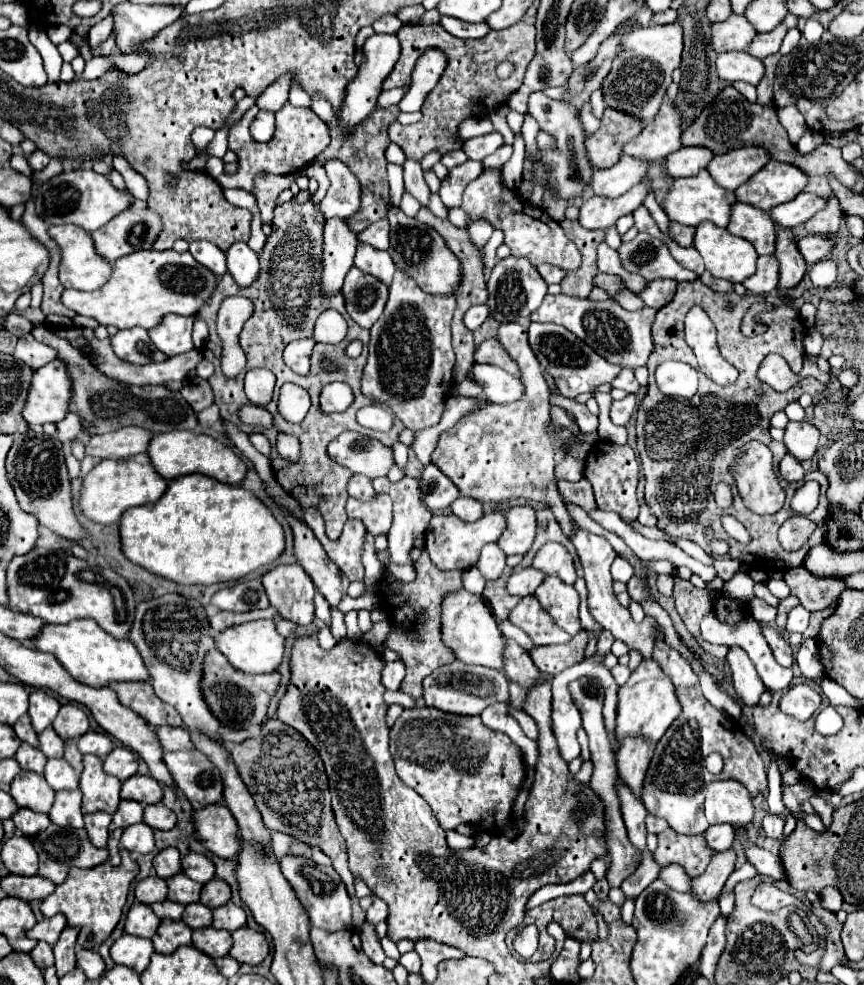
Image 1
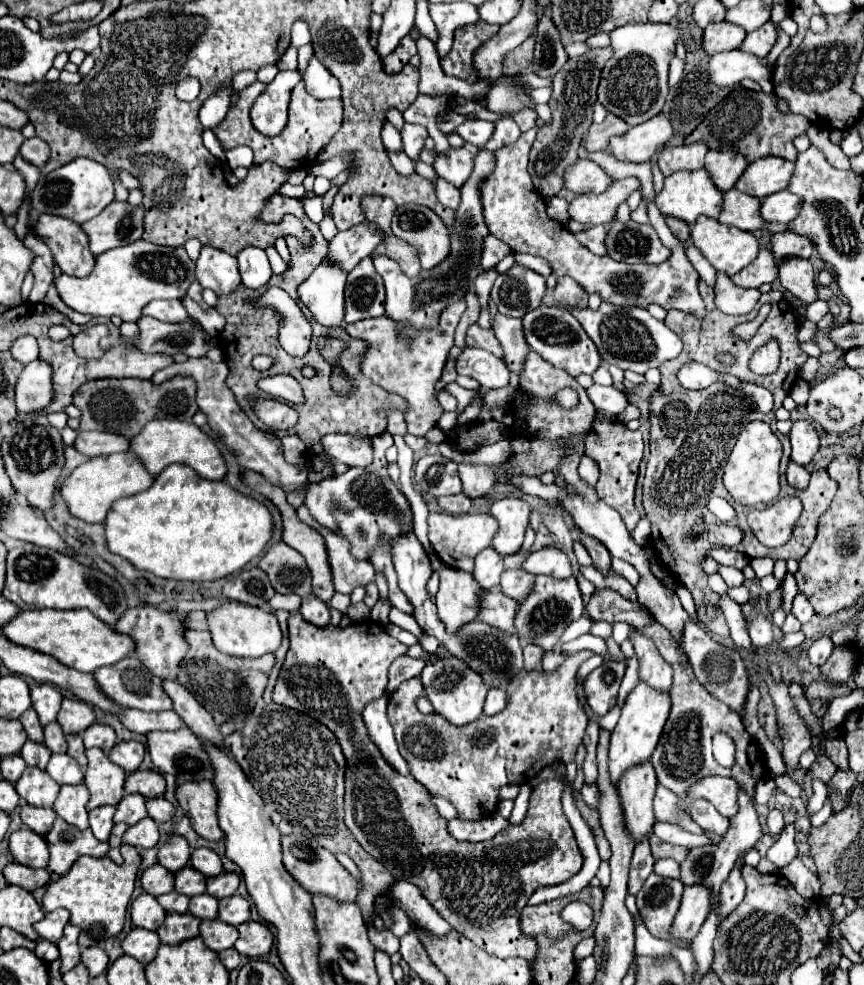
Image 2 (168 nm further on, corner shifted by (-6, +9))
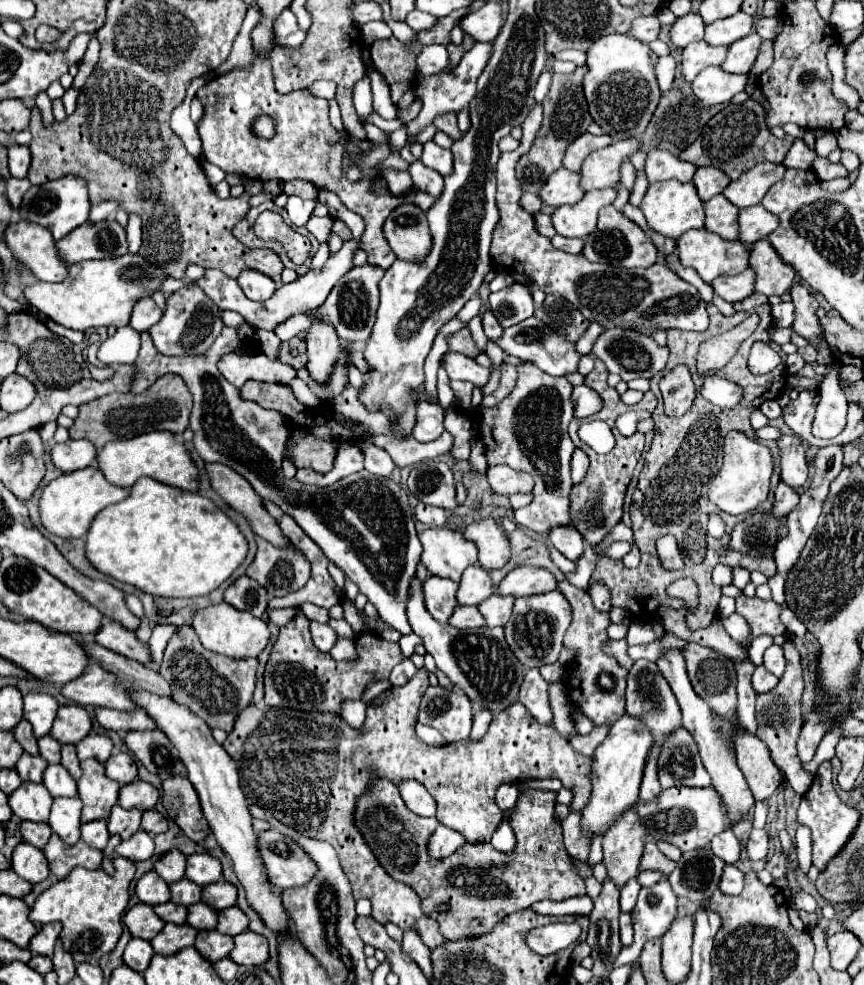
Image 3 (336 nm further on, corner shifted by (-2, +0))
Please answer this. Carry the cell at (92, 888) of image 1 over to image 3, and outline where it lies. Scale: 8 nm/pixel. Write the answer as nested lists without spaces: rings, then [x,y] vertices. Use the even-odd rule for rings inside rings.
[[[115,857],[113,865],[115,865],[115,875],[107,875],[103,869],[91,871],[91,869],[85,869],[85,867],[75,867],[65,879],[57,881],[47,891],[43,891],[37,897],[37,901],[35,901],[35,905],[29,913],[33,923],[53,923],[53,921],[63,923],[63,929],[61,929],[59,937],[61,937],[65,949],[73,955],[73,959],[77,963],[83,963],[83,961],[99,963],[99,957],[113,951],[119,937],[121,937],[121,931],[123,931],[121,917],[123,917],[123,913],[129,905],[129,885],[131,885],[133,875],[135,875],[135,865],[133,865],[133,861],[123,859],[123,857]]]

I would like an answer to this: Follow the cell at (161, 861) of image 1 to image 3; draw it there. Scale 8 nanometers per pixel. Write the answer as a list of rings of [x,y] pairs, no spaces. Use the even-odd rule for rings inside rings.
[[[171,849],[171,851],[167,851],[163,857],[157,859],[155,871],[157,871],[167,883],[179,881],[179,879],[183,879],[183,875],[185,875],[185,859],[187,859],[187,857],[185,857],[179,849]]]

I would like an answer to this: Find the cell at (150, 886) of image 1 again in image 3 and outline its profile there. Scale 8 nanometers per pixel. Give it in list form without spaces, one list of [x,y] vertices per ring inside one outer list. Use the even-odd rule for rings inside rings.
[[[147,871],[137,881],[135,893],[143,903],[149,903],[149,905],[157,905],[157,903],[169,901],[169,885],[155,871]]]

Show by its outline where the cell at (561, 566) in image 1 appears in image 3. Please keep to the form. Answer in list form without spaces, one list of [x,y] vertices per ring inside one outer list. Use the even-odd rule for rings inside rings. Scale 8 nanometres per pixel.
[[[517,567],[513,569],[501,583],[499,583],[499,593],[501,595],[535,595],[535,593],[547,593],[557,589],[557,579],[553,573],[541,567]]]

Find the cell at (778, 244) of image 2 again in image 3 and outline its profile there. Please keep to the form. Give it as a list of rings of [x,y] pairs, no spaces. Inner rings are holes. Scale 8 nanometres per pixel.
[[[767,239],[755,243],[749,265],[757,271],[755,291],[767,297],[783,295],[795,279],[795,271],[789,269],[789,265],[781,261],[781,257],[777,257],[777,251],[773,249],[773,245],[769,245]]]

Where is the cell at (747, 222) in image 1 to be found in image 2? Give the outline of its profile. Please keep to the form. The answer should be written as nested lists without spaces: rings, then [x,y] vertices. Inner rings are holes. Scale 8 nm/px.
[[[731,188],[723,194],[723,208],[717,220],[725,226],[735,226],[739,230],[755,232],[765,226],[765,222],[761,220],[759,206],[761,206],[759,198],[751,198]]]

